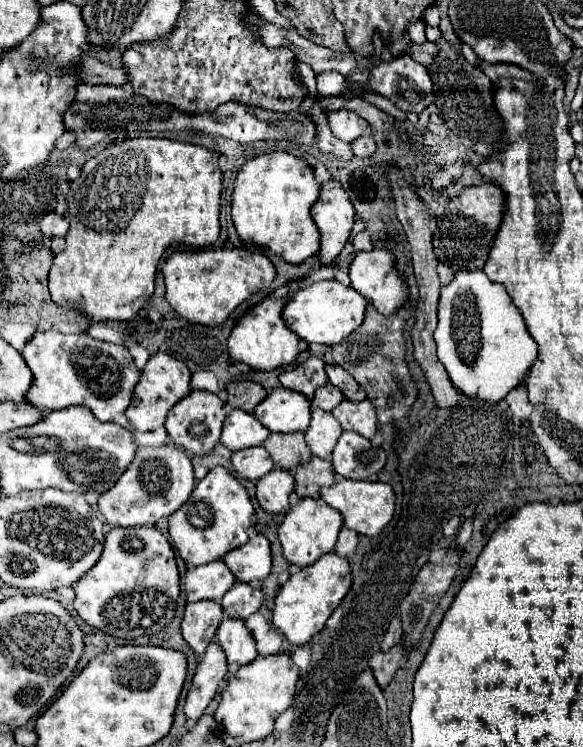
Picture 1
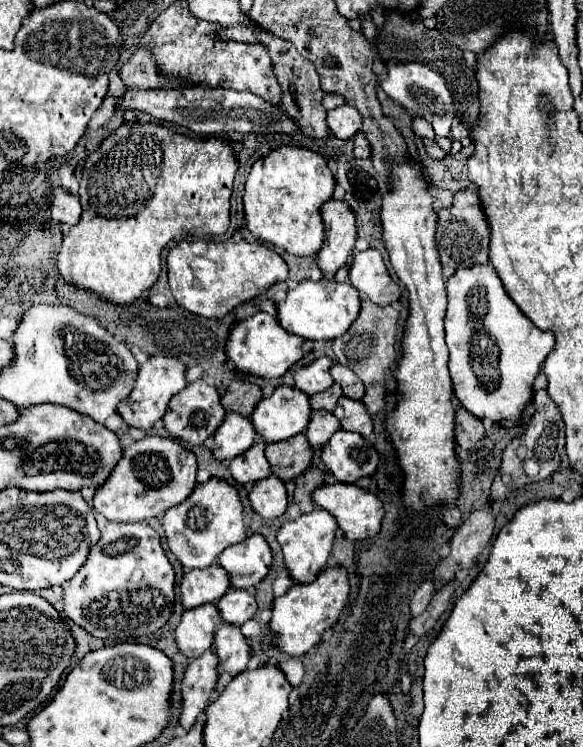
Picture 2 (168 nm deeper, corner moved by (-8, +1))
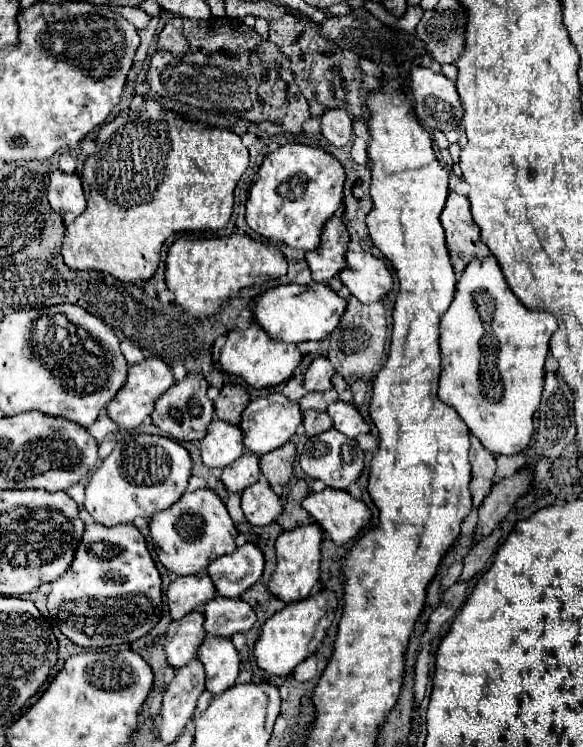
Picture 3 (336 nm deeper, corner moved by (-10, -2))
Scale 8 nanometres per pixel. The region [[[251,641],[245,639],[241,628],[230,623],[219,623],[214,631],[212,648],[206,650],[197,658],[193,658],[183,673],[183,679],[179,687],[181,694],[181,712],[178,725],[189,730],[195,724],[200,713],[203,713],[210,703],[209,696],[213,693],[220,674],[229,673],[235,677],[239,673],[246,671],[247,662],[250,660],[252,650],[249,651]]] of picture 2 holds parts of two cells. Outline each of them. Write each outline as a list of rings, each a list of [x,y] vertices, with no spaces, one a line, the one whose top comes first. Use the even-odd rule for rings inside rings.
[[[219,623],[214,631],[212,651],[217,656],[218,673],[229,673],[235,677],[246,671],[252,650],[249,651],[251,641],[245,639],[241,628],[230,623]]]
[[[210,648],[188,663],[179,687],[181,715],[178,725],[183,729],[191,729],[199,714],[209,705],[209,696],[213,693],[220,676],[217,662],[217,656],[214,656]]]

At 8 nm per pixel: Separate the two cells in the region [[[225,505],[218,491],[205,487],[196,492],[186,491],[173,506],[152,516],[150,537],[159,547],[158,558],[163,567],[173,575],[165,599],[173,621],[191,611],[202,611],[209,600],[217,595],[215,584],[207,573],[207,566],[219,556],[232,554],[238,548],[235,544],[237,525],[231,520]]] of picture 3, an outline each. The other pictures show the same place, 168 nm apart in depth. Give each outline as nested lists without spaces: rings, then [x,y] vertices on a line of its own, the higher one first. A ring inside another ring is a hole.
[[[205,487],[196,492],[186,491],[173,506],[152,516],[150,537],[159,547],[158,558],[163,567],[173,576],[198,574],[219,556],[232,554],[238,548],[235,544],[237,525],[231,520],[225,505],[218,491]]]
[[[207,569],[198,574],[173,576],[166,592],[165,602],[173,621],[183,618],[191,611],[202,611],[209,600],[217,595],[215,584]]]

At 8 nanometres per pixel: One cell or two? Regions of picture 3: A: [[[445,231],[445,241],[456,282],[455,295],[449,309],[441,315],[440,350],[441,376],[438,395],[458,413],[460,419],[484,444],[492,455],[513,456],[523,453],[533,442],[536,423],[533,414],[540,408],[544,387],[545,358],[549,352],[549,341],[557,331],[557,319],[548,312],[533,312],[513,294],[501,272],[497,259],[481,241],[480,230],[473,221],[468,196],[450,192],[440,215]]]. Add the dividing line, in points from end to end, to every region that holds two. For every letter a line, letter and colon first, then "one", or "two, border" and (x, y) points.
A: two, border (490, 255), (482, 259), (473, 259), (458, 278)

